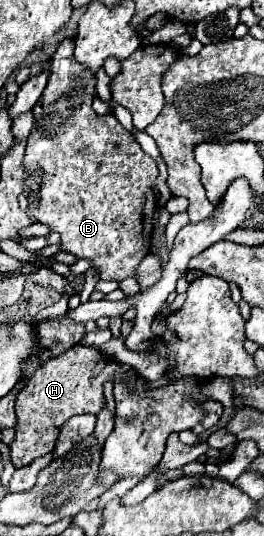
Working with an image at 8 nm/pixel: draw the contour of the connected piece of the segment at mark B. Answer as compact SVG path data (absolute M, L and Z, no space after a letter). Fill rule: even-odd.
M75 36L61 40L57 52L51 58L51 76L47 88L33 108L35 126L27 138L25 168L27 174L43 168L45 182L39 190L39 206L29 208L27 192L19 196L19 202L23 204L25 212L31 212L31 218L41 224L49 224L55 232L61 234L61 248L65 252L71 252L77 258L89 258L93 266L99 268L103 280L121 282L129 276L135 276L139 262L151 250L151 234L157 210L157 198L153 192L157 164L141 150L131 132L127 132L115 116L99 116L93 112L91 102L97 94L95 76L75 60L73 40Z

